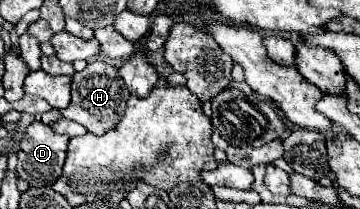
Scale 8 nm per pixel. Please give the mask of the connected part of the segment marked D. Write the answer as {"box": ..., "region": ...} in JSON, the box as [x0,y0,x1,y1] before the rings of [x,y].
{"box":[16,121,68,187],"region":[[[34,121],[20,143],[16,171],[20,179],[26,179],[34,187],[52,185],[60,173],[66,159],[68,137],[62,137]]]}

